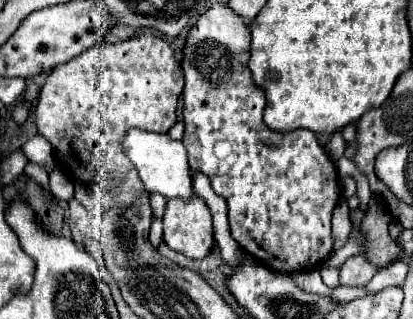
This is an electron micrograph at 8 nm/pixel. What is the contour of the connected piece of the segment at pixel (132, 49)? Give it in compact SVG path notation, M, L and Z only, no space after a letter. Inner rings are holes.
M140 33L138 37L116 45L100 43L84 51L76 59L58 65L50 73L40 93L40 101L34 111L34 121L38 125L38 133L52 143L60 165L68 169L73 184L74 181L82 181L84 185L88 185L88 189L92 191L92 201L94 198L100 201L103 209L111 209L114 205L132 205L134 199L144 191L144 187L138 179L136 169L124 157L120 139L132 127L154 133L166 133L176 123L176 103L178 95L182 93L182 87L184 75L172 47L162 37L156 37L152 33ZM110 191L114 195L112 199L108 197Z

